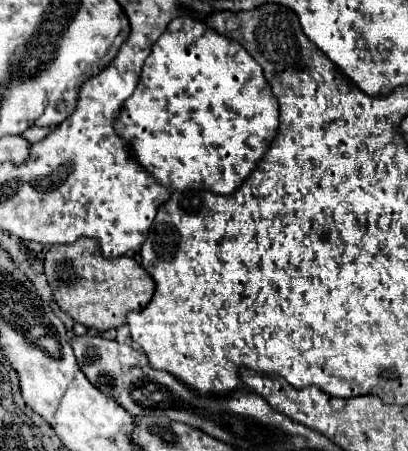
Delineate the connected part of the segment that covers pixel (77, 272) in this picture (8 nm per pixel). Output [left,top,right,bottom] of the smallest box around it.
[45,238,155,332]

